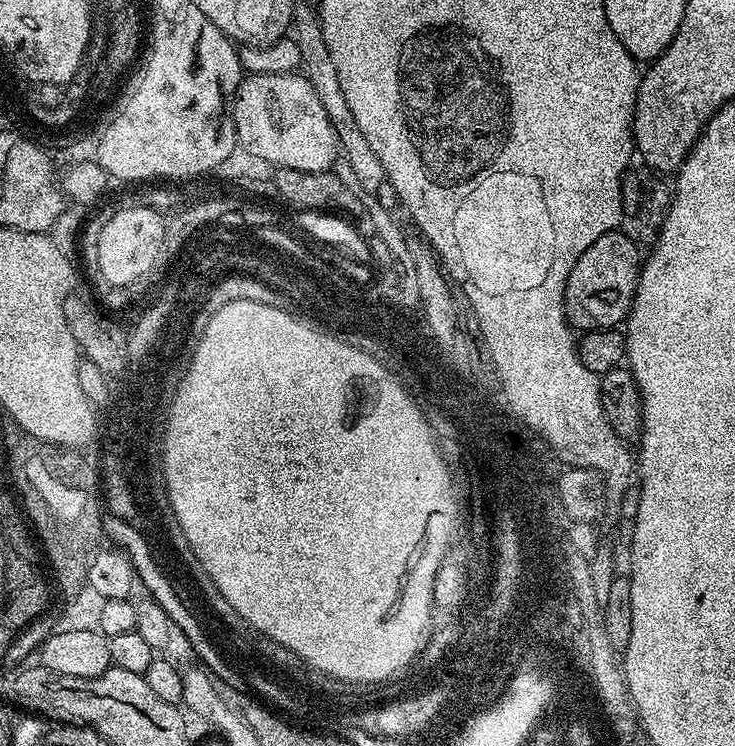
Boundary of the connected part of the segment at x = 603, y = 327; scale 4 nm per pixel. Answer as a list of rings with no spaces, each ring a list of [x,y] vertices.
[[[633,136],[628,140],[627,157],[623,167],[620,168],[618,186],[616,187],[616,200],[620,200],[620,216],[616,216],[616,224],[612,228],[604,228],[600,232],[603,236],[625,236],[628,244],[633,244],[636,250],[636,276],[632,276],[632,296],[628,296],[628,308],[624,308],[624,316],[620,320],[612,320],[612,324],[580,324],[574,329],[577,341],[588,336],[620,336],[621,349],[625,354],[630,350],[630,334],[632,332],[632,312],[635,312],[636,300],[639,299],[640,280],[652,263],[652,256],[660,248],[664,230],[667,228],[667,219],[672,216],[673,209],[677,207],[680,192],[680,179],[684,175],[684,168],[695,155],[698,144],[695,142],[684,148],[684,156],[676,160],[676,164],[668,164],[668,169],[661,170],[660,164],[652,164],[638,146],[638,138]]]

